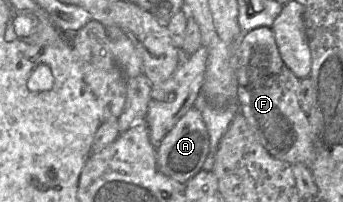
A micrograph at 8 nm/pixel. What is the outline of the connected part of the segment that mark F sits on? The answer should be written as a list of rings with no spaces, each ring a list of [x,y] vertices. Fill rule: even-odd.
[[[259,27],[243,34],[238,61],[239,112],[270,155],[290,165],[301,163],[309,168],[315,151],[308,117],[298,99],[299,86],[300,79],[280,56],[271,28]]]

